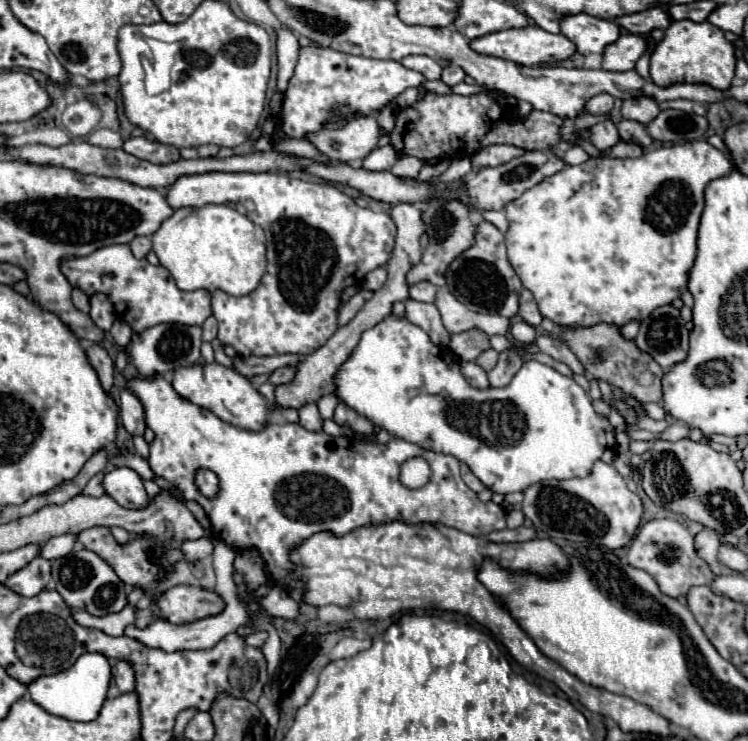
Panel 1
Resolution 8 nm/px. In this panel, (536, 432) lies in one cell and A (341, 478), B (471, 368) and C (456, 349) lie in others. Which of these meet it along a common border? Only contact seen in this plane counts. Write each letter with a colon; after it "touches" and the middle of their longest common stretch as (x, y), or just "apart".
A: touches (427, 449)
B: touches (468, 380)
C: touches (452, 355)

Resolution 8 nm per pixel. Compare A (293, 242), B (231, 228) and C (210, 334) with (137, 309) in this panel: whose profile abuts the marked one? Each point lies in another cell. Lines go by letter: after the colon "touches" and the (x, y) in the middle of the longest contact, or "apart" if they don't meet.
A: touches (210, 304)
B: touches (176, 284)
C: touches (205, 319)

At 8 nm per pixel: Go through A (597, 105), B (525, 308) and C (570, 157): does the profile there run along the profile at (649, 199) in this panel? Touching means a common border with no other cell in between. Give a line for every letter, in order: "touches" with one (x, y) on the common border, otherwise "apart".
A: apart
B: touches (535, 300)
C: touches (582, 162)

